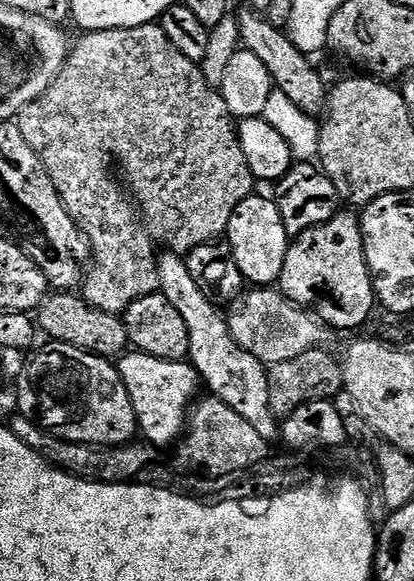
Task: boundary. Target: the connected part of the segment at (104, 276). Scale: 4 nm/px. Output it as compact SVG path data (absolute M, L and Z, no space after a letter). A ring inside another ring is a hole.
M159 23L139 25L138 28L132 29L93 30L85 33L83 37L84 39L77 46L75 43L71 47L66 64L60 75L54 80L54 84L50 84L47 92L38 100L31 102L18 116L18 125L22 136L26 136L26 144L30 144L30 148L34 148L34 152L42 160L44 167L47 168L50 180L54 180L54 188L58 188L58 196L65 208L70 212L73 220L80 225L81 230L88 237L88 243L92 246L94 265L83 283L82 297L91 306L96 306L100 310L123 315L128 306L134 304L134 300L147 294L157 293L160 285L160 277L156 275L158 249L156 250L155 244L152 243L152 238L165 242L168 245L165 247L171 253L181 256L187 256L195 246L207 246L215 243L219 239L216 237L219 234L221 237L227 231L238 204L242 204L242 200L252 197L254 179L250 172L250 164L246 164L246 155L242 152L237 119L228 110L221 91L207 83L206 76L203 75L201 67L197 63L192 62L186 56L182 56L182 52L178 52L178 48L174 48L174 44L170 42L170 36L166 34ZM108 157L116 158L117 164L124 169L124 174L128 177L129 184L132 185L132 194L136 197L141 212L144 213L145 227L140 223L135 208L128 203L123 188L116 183L115 176L108 171L108 166L104 163Z

